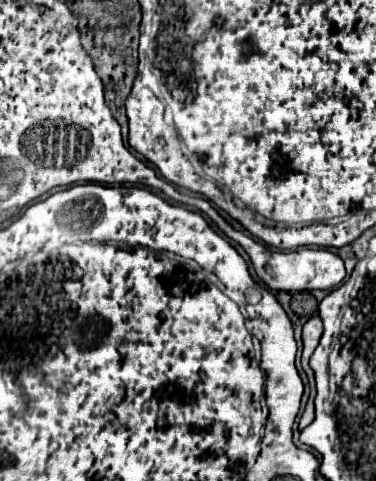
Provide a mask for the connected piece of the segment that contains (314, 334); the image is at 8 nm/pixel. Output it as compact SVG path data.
M319 316L309 318L305 322L305 326L303 326L303 356L301 356L301 366L303 366L303 370L305 370L305 374L307 374L309 380L313 380L313 370L309 368L309 356L317 348L321 332L323 332L323 324L321 324Z

